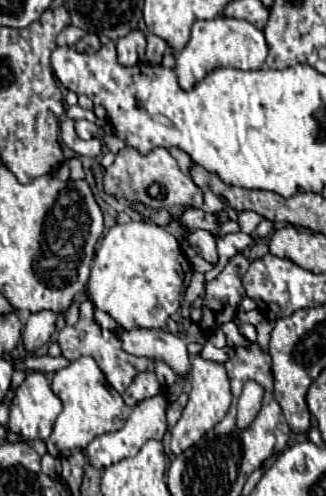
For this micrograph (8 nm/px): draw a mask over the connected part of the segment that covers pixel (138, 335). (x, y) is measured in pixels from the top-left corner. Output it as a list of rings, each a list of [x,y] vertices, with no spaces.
[[[136,328],[120,334],[122,348],[134,356],[146,356],[160,362],[166,362],[180,382],[188,378],[190,356],[186,350],[186,340],[168,330],[144,330]]]

